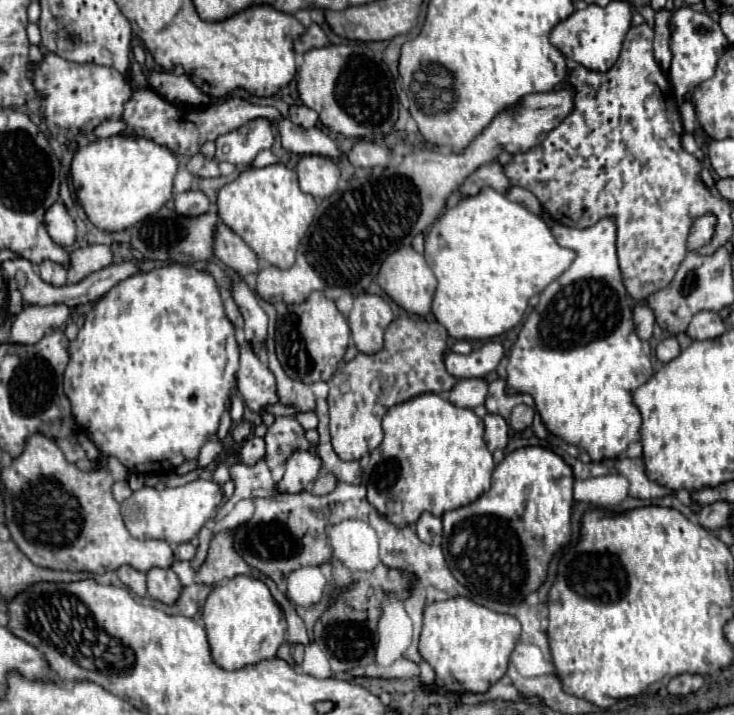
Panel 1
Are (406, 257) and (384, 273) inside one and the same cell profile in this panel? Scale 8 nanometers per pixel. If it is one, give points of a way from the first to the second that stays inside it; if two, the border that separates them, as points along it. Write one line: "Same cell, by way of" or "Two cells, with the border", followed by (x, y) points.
Same cell, by way of (397, 271)

